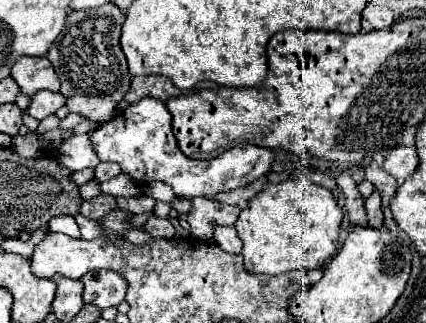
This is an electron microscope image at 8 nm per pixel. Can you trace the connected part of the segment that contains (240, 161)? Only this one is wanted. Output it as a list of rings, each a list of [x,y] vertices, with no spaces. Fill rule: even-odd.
[[[142,99],[140,103],[128,105],[122,113],[118,113],[100,129],[92,131],[90,141],[100,161],[118,163],[122,167],[122,173],[138,183],[162,181],[170,185],[178,197],[186,197],[186,199],[210,197],[222,191],[232,191],[236,187],[250,185],[252,181],[256,181],[258,177],[270,171],[274,153],[270,149],[262,149],[248,143],[236,145],[208,161],[188,159],[178,149],[170,123],[172,119],[164,103],[156,99]]]

